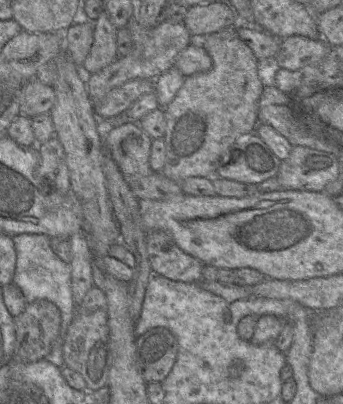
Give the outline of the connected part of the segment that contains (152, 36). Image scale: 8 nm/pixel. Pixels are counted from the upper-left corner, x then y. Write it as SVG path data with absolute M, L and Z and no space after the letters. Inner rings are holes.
M133 17L126 27L132 38L132 50L124 57L118 57L113 63L92 74L87 89L92 101L101 100L109 91L135 79L155 80L162 73L174 67L178 55L190 45L191 34L184 23L171 23L167 20L154 28L142 27Z

